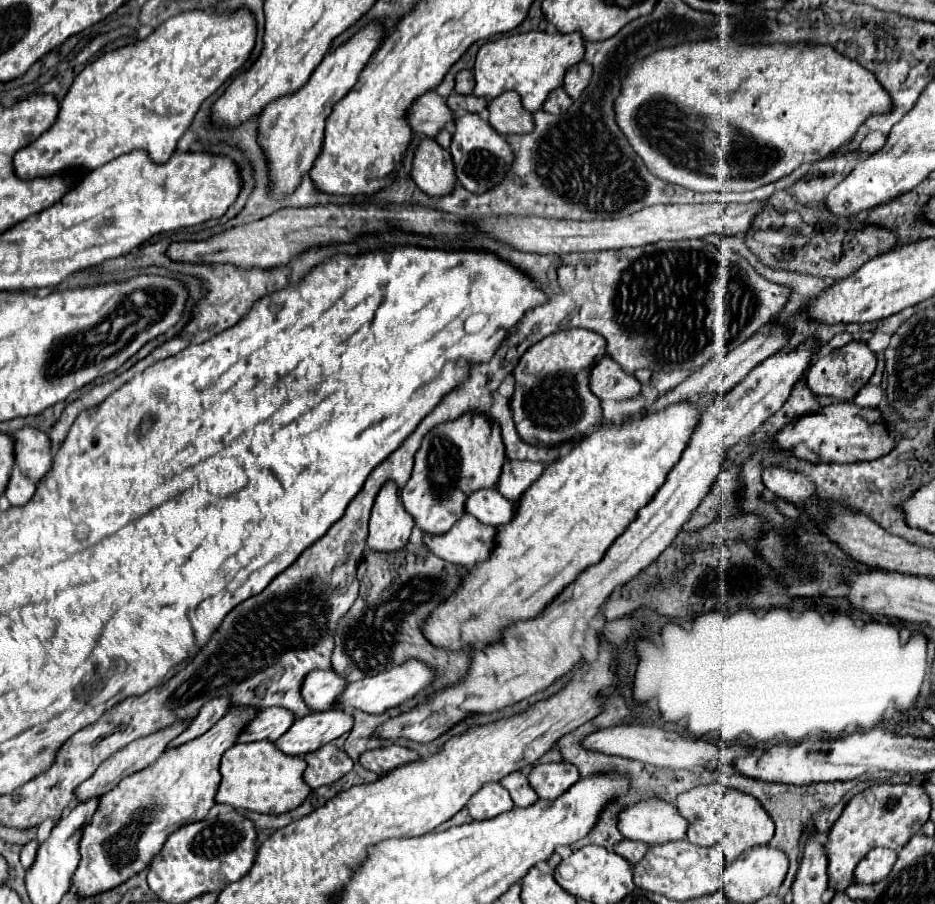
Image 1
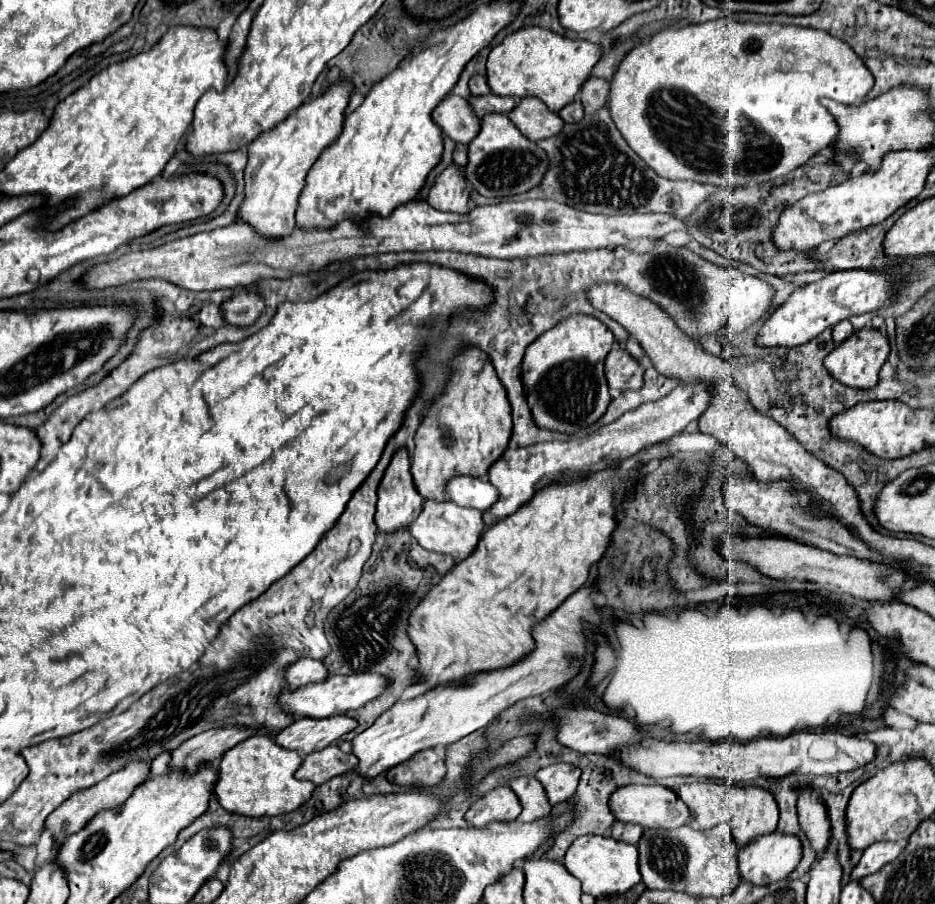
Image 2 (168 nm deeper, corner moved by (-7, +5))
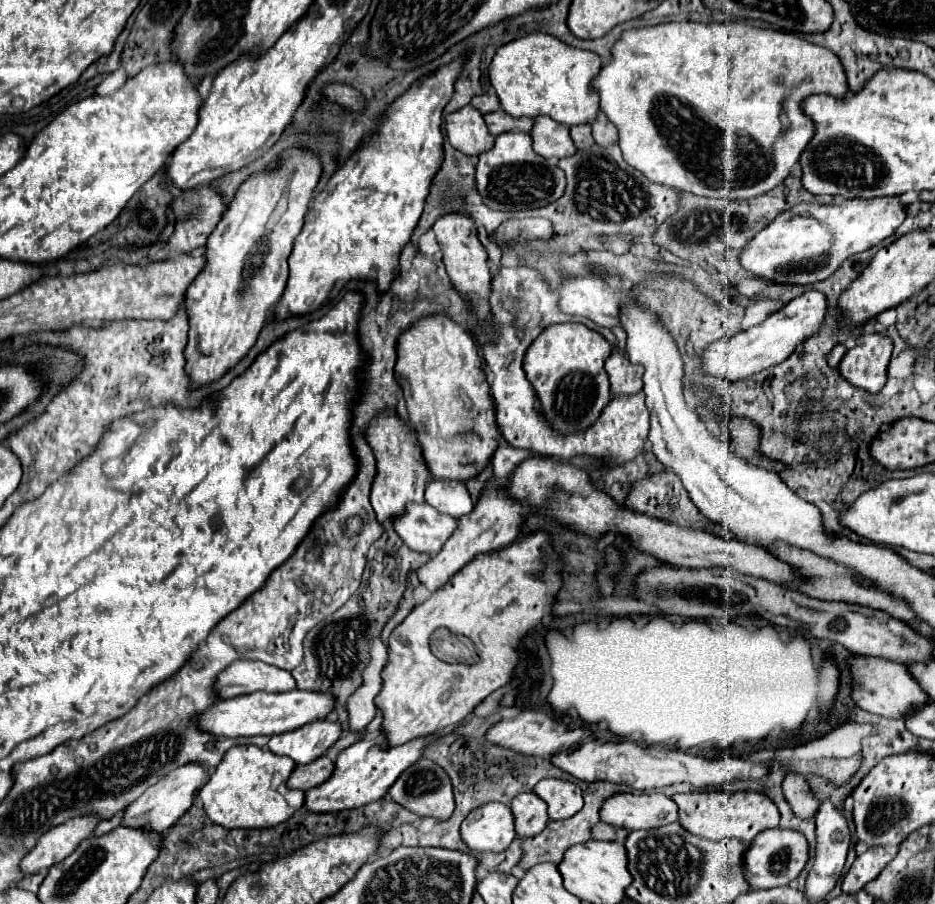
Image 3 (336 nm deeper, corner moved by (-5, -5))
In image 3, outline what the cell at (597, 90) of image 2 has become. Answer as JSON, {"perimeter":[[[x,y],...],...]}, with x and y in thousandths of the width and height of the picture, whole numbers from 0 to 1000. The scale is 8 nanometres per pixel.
{"perimeter":[[[641,124],[641,131],[632,137],[634,153],[641,162],[656,162],[660,159],[660,142],[647,131],[645,124]]]}

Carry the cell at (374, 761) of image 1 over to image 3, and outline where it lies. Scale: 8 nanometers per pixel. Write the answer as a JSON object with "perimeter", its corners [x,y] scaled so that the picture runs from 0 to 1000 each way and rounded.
{"perimeter":[[[448,838],[442,847],[437,847],[425,863],[422,867],[416,872],[418,883],[429,889],[431,894],[440,896],[442,900],[455,905],[455,903],[463,903],[467,907],[478,907],[484,900],[487,887],[484,887],[484,876],[482,876],[482,863],[478,858],[478,854],[467,847],[465,843],[457,841],[457,838]]]}

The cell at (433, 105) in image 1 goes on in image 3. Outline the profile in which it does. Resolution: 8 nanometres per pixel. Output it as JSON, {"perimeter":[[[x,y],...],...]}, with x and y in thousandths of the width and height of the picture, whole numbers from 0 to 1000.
{"perimeter":[[[504,115],[476,128],[476,135],[482,162],[499,173],[512,173],[529,157],[529,150],[523,148],[514,124],[510,124]]]}

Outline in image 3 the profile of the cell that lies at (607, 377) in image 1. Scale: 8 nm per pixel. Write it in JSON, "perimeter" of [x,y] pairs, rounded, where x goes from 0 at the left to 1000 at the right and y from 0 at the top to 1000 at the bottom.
{"perimeter":[[[658,387],[649,396],[647,409],[651,414],[656,436],[681,436],[688,429],[688,420],[686,420],[688,409],[686,409],[686,405],[675,403],[664,387]]]}

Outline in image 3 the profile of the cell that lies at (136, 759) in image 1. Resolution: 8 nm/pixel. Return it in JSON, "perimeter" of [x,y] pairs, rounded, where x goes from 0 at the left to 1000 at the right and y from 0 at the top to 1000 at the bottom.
{"perimeter":[[[84,903],[70,909],[67,914],[61,914],[48,920],[40,931],[40,936],[22,951],[22,958],[20,958],[22,967],[27,969],[40,967],[70,951],[80,940],[80,936],[99,920],[104,912],[106,912],[104,903]]]}

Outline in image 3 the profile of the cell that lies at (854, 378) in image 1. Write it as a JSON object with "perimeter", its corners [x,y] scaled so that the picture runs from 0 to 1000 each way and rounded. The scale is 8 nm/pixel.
{"perimeter":[[[925,367],[917,374],[917,383],[902,394],[897,412],[912,427],[936,436],[949,423],[949,403],[953,398],[953,389],[955,376],[951,372]]]}

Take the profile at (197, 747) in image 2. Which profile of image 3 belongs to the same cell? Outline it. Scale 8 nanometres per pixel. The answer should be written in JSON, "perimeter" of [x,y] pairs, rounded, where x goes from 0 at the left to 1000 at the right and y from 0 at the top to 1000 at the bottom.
{"perimeter":[[[198,845],[189,852],[185,852],[183,856],[179,856],[174,863],[170,863],[166,869],[159,869],[151,883],[147,883],[136,896],[134,903],[129,907],[129,914],[136,916],[147,916],[147,918],[159,918],[159,920],[168,920],[174,923],[176,918],[181,918],[191,905],[194,900],[198,900],[198,896],[206,889],[206,878],[211,876],[211,872],[219,865],[221,856],[213,845]]]}

